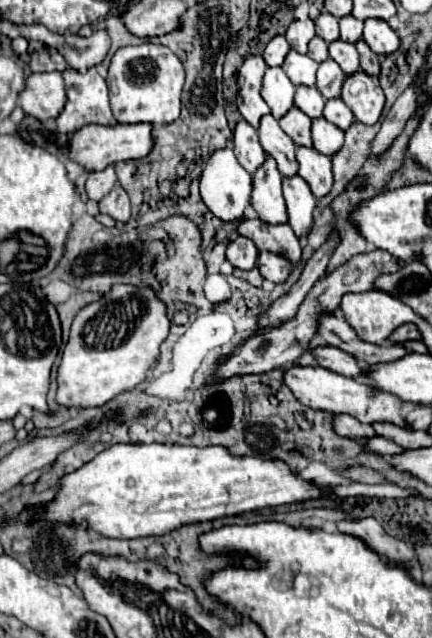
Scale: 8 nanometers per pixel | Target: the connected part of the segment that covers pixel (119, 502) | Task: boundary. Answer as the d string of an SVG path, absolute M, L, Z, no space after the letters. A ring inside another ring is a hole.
M114 444L94 460L84 464L74 474L62 478L62 486L54 502L46 506L48 522L80 522L86 520L88 528L106 538L142 538L166 534L182 524L206 522L222 516L236 516L252 510L272 508L280 504L294 504L318 500L324 488L312 480L304 480L284 460L266 460L254 456L234 456L224 446L182 446L182 444Z

